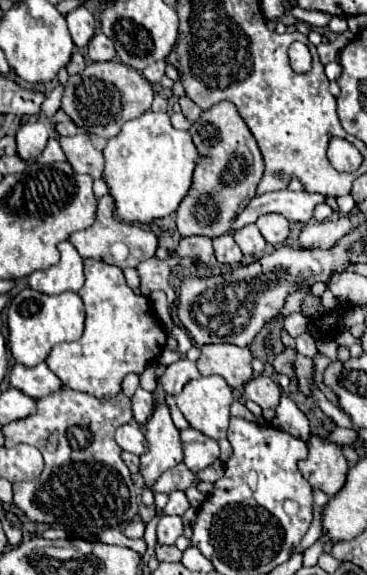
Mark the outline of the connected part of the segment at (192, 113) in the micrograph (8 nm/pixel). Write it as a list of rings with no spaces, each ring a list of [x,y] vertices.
[[[184,95],[184,97],[180,97],[180,99],[178,99],[178,103],[180,103],[180,107],[182,107],[184,117],[186,117],[190,123],[194,123],[194,121],[202,115],[202,109],[200,109],[192,99],[188,99],[186,95]]]

